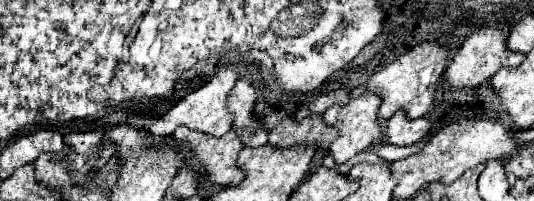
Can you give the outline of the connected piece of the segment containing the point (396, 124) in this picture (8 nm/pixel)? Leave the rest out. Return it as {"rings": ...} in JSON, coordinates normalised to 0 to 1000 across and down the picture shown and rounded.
{"rings":[[[743,557],[721,617],[721,697],[740,726],[766,726],[796,687],[803,667],[803,637],[807,637],[803,597],[796,587],[762,597],[755,557]]]}

